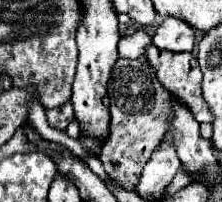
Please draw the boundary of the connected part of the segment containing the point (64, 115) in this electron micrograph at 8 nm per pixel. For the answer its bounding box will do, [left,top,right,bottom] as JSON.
[46,101,74,129]

